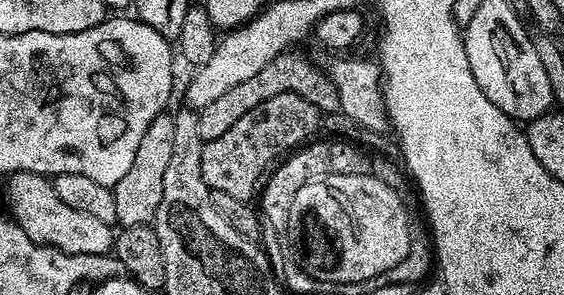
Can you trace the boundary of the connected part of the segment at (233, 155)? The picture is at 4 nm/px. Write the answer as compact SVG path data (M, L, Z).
M292 92L277 94L261 102L261 106L253 106L253 110L233 122L233 126L229 126L221 138L204 143L201 150L201 174L207 187L222 190L232 198L254 201L254 196L256 199L257 193L267 183L267 177L271 175L277 161L316 135L314 132L319 128L319 119L319 108Z

